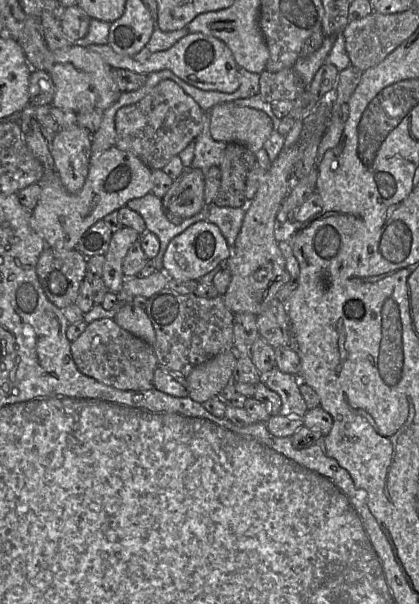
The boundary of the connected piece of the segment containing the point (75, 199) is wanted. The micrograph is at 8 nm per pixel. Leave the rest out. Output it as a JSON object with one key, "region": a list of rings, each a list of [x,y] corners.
{"region":[[[91,146],[91,163],[88,176],[84,186],[78,193],[68,192],[57,172],[46,173],[39,184],[41,194],[36,207],[31,211],[31,227],[45,240],[46,246],[59,250],[73,250],[76,249],[82,235],[98,220],[127,205],[129,200],[143,197],[152,192],[153,178],[152,170],[134,154],[113,146],[105,150],[101,155],[94,155]]]}

